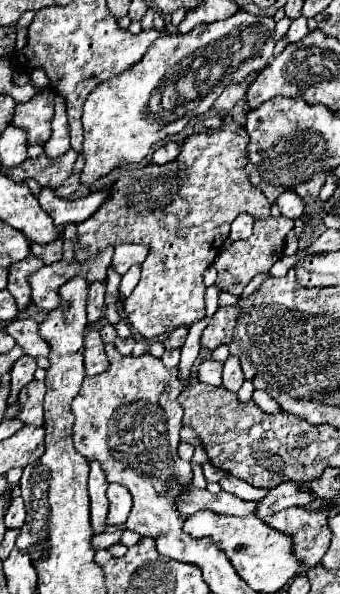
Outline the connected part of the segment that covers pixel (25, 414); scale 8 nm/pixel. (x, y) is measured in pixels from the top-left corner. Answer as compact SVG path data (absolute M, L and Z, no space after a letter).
M30 381L28 385L22 387L20 391L20 413L16 419L20 419L24 425L44 425L44 409L42 409L42 401L44 401L44 381Z

